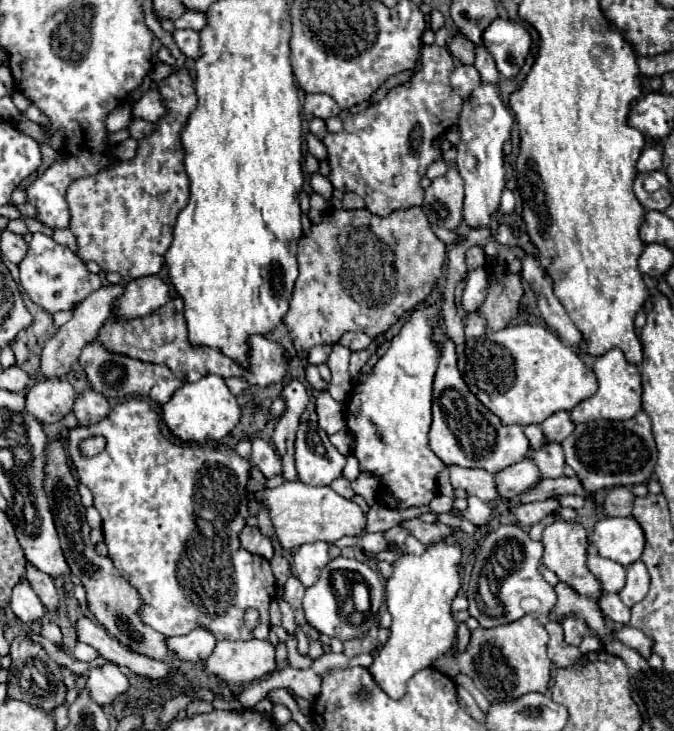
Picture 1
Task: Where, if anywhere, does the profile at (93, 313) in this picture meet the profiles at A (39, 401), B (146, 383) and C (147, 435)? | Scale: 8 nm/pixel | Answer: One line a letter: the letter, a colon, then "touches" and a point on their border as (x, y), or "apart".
A: touches (53, 377)
B: touches (83, 349)
C: apart

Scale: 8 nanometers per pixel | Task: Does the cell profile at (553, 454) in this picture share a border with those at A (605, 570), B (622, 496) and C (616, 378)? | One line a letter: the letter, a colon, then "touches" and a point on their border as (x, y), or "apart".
A: apart
B: apart
C: apart

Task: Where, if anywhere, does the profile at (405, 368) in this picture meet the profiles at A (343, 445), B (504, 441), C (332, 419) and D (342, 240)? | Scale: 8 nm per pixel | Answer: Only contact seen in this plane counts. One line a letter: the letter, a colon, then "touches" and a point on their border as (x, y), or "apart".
A: touches (353, 438)
B: touches (431, 410)
C: touches (344, 417)
D: touches (418, 304)

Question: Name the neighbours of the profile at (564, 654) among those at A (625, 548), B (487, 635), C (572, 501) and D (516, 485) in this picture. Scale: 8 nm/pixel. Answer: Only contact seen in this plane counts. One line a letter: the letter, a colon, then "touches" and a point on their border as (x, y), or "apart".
A: apart
B: touches (547, 645)
C: apart
D: apart

